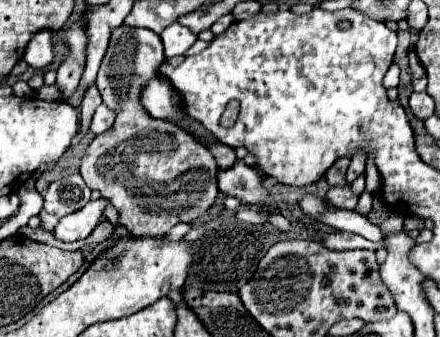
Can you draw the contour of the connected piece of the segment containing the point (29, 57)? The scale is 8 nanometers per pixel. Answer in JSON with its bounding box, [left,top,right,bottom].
[23,29,53,69]

